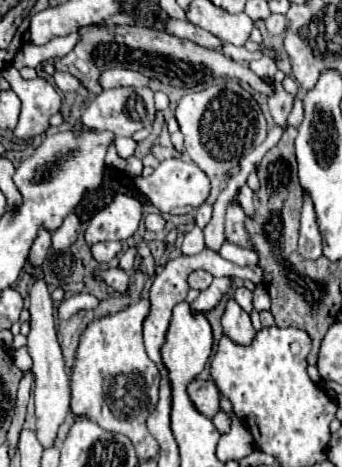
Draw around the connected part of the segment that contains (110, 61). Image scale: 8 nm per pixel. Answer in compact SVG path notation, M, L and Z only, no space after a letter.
M116 25L116 33L112 33L106 27L104 29L82 27L80 35L82 35L82 41L78 43L78 47L74 47L72 53L68 53L66 57L56 61L56 71L66 71L66 73L74 75L82 83L82 87L86 87L90 93L100 93L100 75L106 69L114 69L114 67L134 69L152 79L158 79L162 83L182 87L182 89L192 89L196 85L204 85L218 77L236 77L238 81L250 83L256 91L262 91L266 95L272 93L272 87L266 81L262 81L260 77L256 77L250 71L250 67L246 67L244 63L236 63L220 51L200 47L196 43L178 39L174 35L168 35L168 33L162 33L156 29Z

